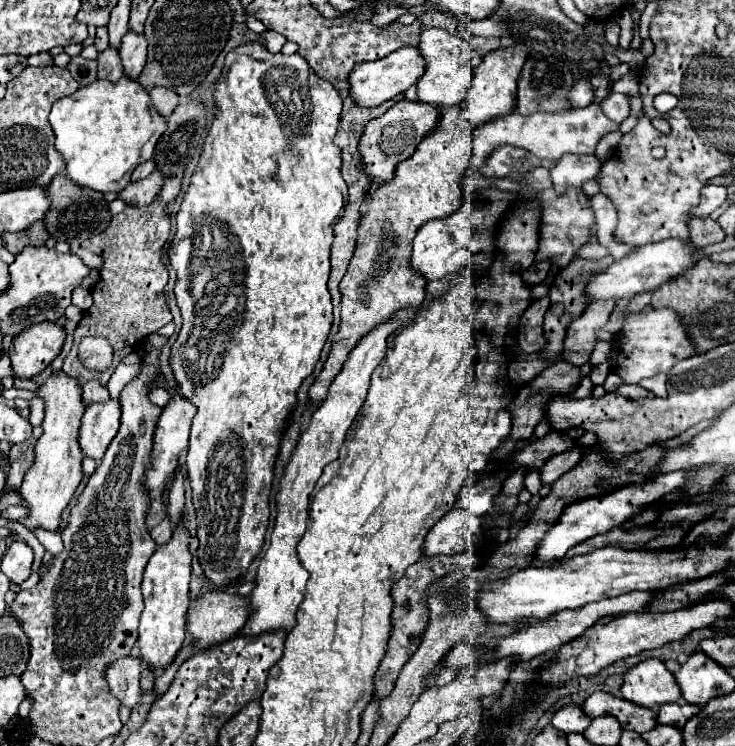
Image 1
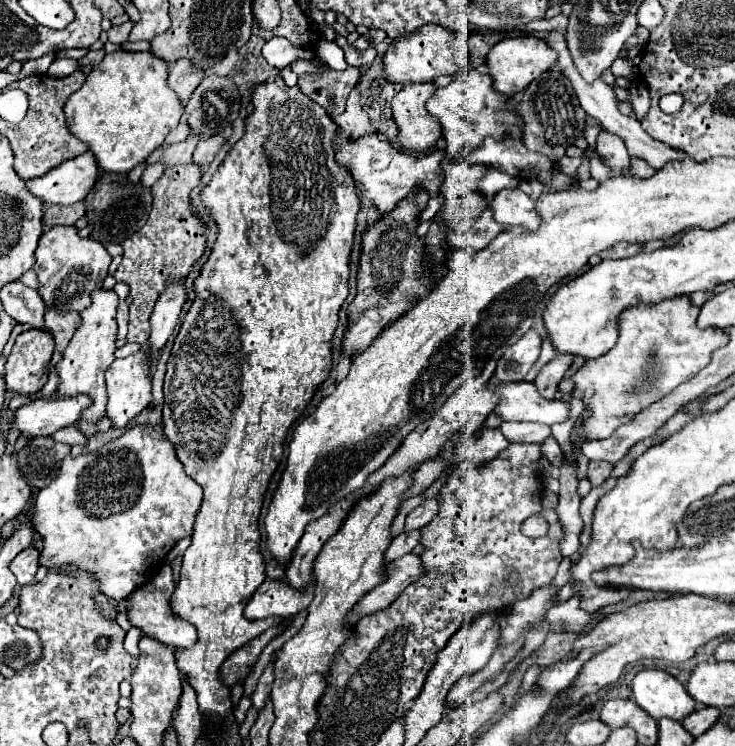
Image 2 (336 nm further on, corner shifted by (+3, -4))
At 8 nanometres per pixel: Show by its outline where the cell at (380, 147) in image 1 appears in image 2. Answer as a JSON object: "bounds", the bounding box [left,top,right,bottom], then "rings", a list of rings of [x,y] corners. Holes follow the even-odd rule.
{"bounds":[393,82,441,150],"rings":[[[433,82],[407,84],[393,98],[393,116],[399,126],[399,144],[407,150],[427,150],[441,138],[441,124],[425,110],[427,98],[437,90]]]}

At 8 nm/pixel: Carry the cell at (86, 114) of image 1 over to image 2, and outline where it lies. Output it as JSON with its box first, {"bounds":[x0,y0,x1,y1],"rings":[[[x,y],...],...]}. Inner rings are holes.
{"bounds":[65,50,181,174],"rings":[[[117,50],[105,54],[87,76],[85,84],[69,96],[65,116],[69,130],[89,144],[97,164],[105,172],[127,174],[159,148],[165,136],[179,124],[181,100],[167,84],[169,66],[147,52]]]}

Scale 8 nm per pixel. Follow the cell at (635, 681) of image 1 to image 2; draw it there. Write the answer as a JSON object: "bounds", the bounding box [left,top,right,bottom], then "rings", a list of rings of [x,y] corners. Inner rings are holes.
{"bounds":[633,670,697,722],"rings":[[[641,670],[633,678],[633,698],[655,720],[671,718],[681,722],[697,708],[685,686],[663,670]]]}

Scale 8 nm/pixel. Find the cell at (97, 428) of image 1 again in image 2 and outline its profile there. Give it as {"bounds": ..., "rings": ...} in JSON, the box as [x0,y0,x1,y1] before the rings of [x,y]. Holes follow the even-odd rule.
{"bounds":[105,348,153,426],"rings":[[[141,348],[139,352],[115,360],[109,370],[105,372],[107,380],[107,392],[109,392],[109,402],[107,402],[107,416],[113,420],[113,426],[125,426],[129,420],[133,420],[153,398],[151,394],[151,368],[149,368],[149,350]]]}

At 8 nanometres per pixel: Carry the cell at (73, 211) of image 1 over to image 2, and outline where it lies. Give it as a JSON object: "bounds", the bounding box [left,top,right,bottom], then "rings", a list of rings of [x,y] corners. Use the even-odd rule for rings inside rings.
{"bounds":[85,172,153,246],"rings":[[[105,172],[85,198],[85,206],[87,206],[85,216],[87,216],[89,224],[93,226],[91,238],[97,238],[103,246],[107,246],[109,244],[109,232],[111,232],[111,242],[121,244],[127,236],[141,230],[141,226],[147,222],[149,212],[151,212],[151,202],[153,202],[151,188],[145,188],[139,182],[137,184],[129,182],[127,174],[119,176],[119,174]]]}

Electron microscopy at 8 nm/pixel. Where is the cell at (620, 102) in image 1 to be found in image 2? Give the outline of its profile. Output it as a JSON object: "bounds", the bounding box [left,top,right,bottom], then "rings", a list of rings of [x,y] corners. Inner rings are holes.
{"bounds":[597,130,629,176],"rings":[[[603,130],[597,138],[597,152],[603,158],[603,164],[611,170],[611,176],[619,176],[629,168],[629,154],[625,144],[615,134]]]}

